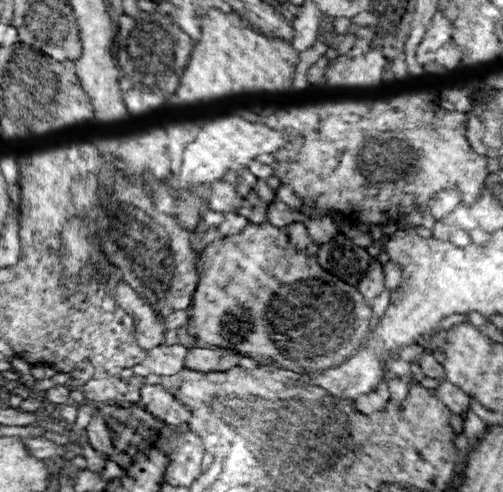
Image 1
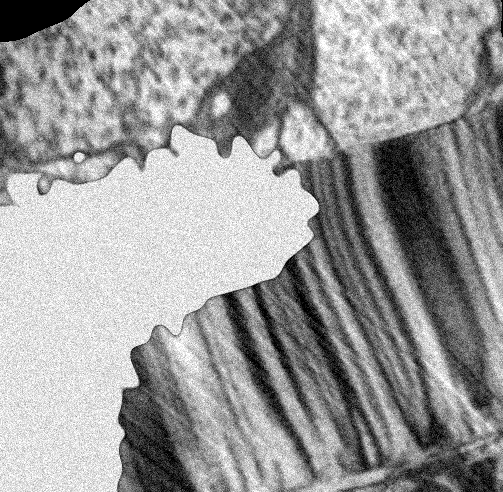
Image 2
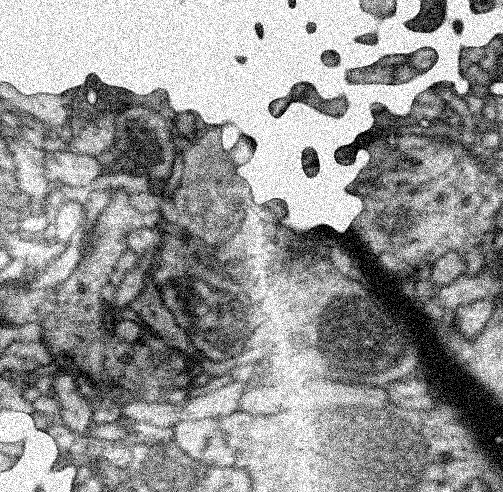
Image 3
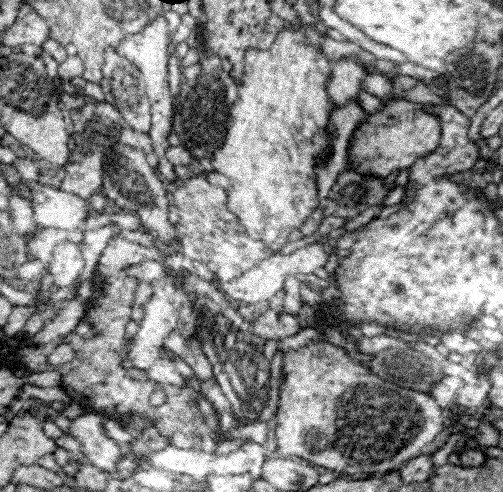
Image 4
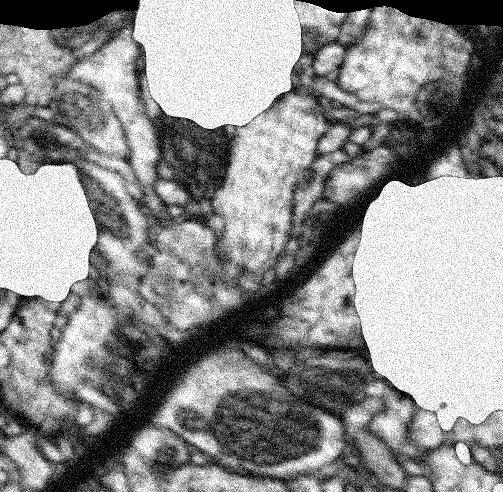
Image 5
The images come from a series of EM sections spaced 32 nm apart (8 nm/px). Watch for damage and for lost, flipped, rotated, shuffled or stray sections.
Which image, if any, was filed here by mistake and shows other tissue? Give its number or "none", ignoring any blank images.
2

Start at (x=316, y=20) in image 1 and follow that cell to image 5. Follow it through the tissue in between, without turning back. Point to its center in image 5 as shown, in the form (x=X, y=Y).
(x=333, y=142)

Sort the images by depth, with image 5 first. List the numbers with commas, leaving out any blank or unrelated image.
5, 4, 3, 1

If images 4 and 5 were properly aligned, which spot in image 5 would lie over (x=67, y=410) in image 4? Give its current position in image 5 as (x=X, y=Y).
(x=6, y=427)

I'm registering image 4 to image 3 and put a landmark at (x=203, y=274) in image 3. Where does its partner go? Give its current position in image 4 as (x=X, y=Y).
(x=221, y=304)

